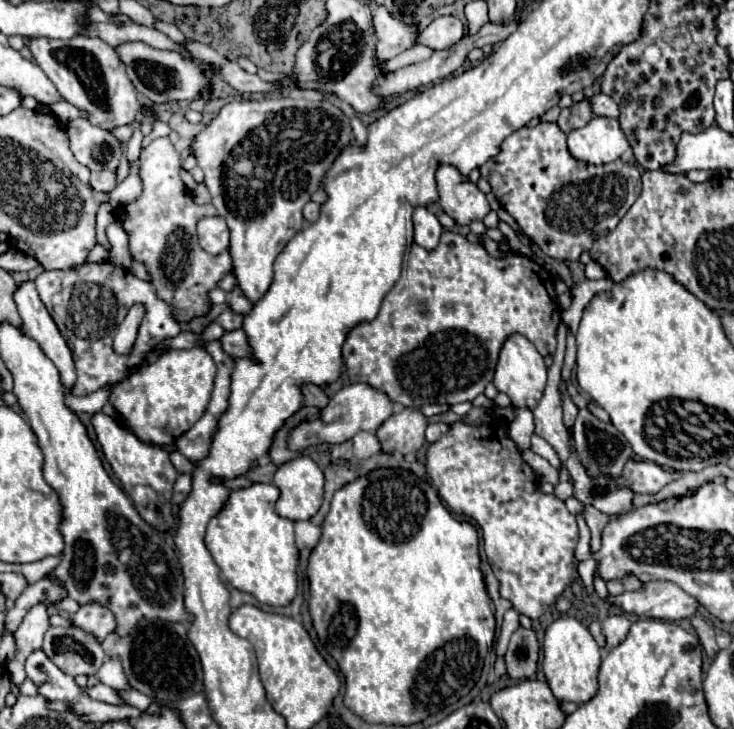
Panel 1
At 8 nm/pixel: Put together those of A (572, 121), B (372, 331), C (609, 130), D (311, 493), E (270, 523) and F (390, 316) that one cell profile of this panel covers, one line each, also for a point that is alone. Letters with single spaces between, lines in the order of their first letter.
A
B F
C
D
E

